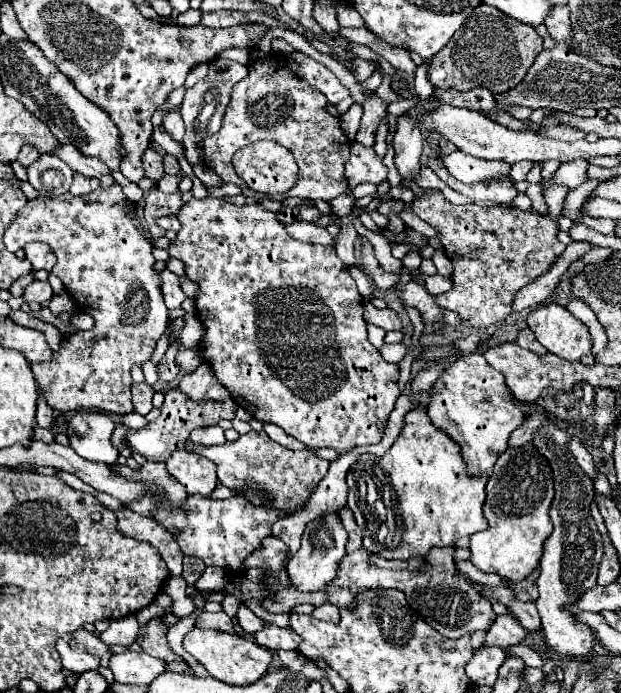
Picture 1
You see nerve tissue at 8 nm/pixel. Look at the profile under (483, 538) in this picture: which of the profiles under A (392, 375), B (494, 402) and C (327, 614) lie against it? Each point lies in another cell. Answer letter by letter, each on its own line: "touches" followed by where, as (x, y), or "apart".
A: apart
B: touches (497, 459)
C: apart

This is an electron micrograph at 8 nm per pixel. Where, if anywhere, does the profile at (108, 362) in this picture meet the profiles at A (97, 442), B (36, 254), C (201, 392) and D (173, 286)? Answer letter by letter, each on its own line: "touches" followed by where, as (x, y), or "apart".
A: touches (91, 410)
B: touches (49, 248)
C: apart
D: touches (161, 292)

